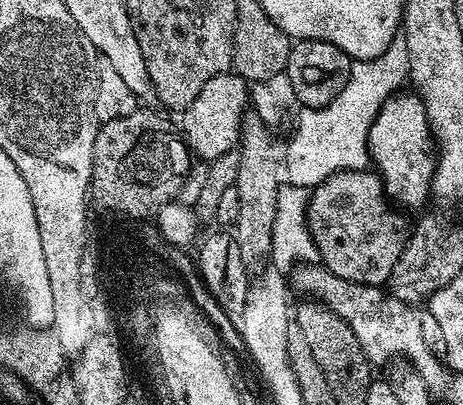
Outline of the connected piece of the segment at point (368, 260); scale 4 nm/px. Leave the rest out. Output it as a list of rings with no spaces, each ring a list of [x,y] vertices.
[[[370,169],[339,170],[329,176],[310,191],[307,200],[307,223],[317,244],[319,262],[341,280],[377,287],[390,283],[405,241],[403,222],[395,213],[378,173]]]

